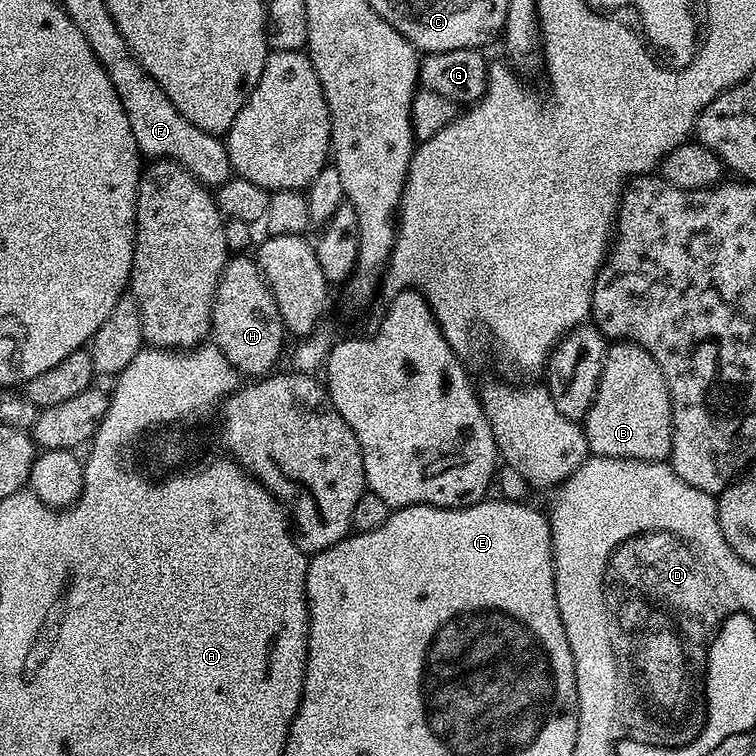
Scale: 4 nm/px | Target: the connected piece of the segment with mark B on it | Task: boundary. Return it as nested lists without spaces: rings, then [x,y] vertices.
[[[632,340],[607,345],[596,397],[582,421],[588,451],[606,458],[667,461],[672,455],[672,399],[654,358]]]

